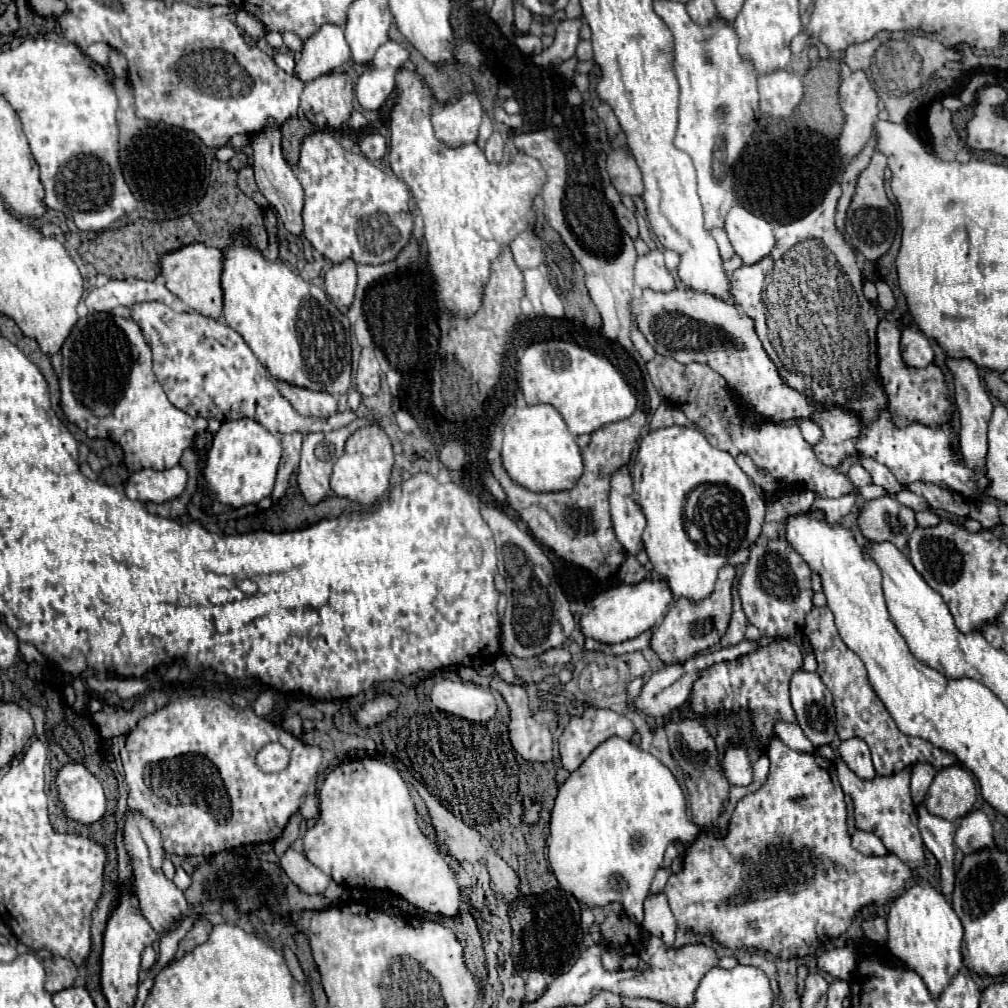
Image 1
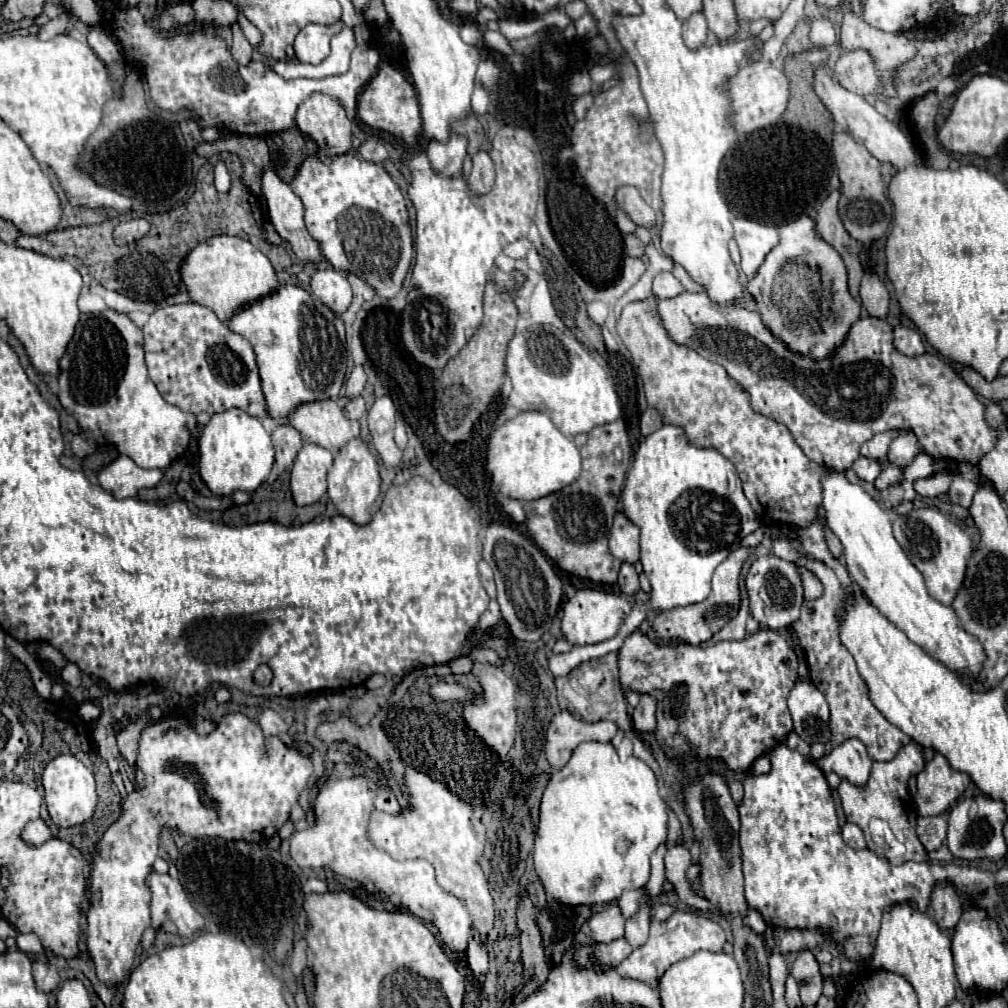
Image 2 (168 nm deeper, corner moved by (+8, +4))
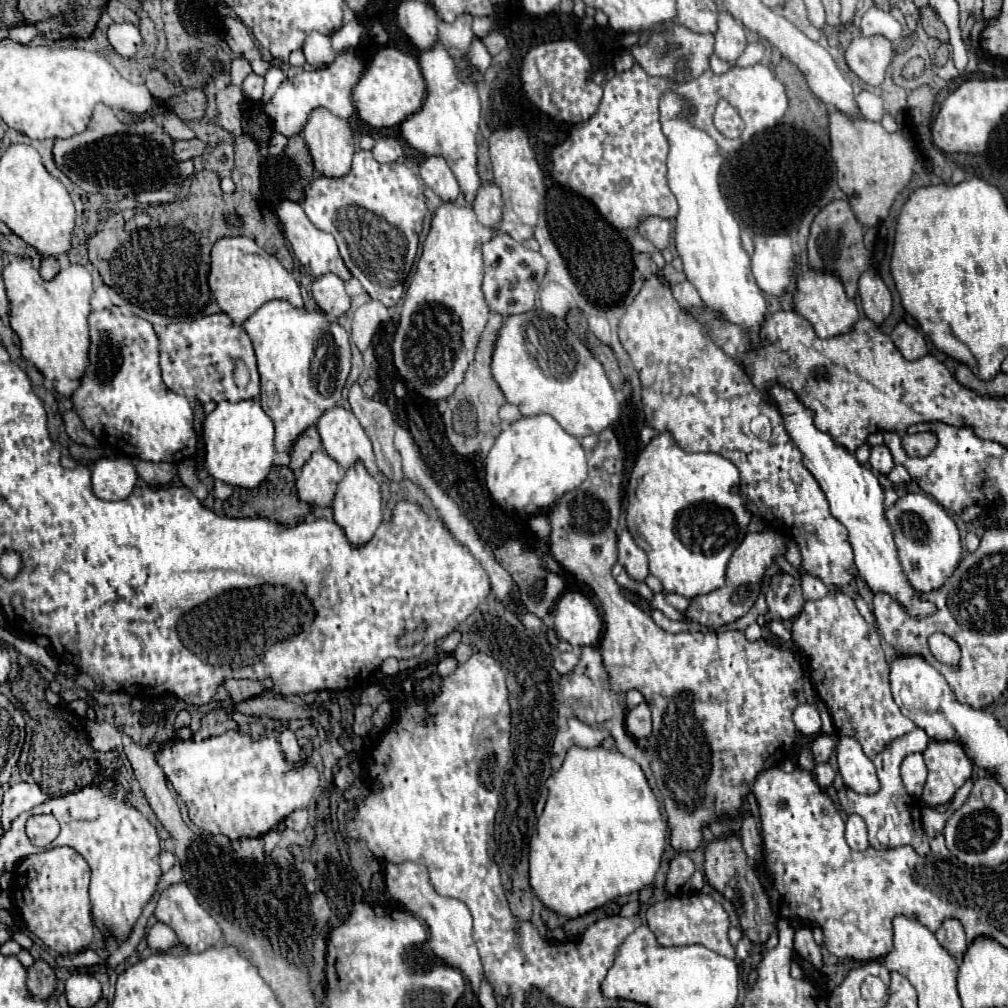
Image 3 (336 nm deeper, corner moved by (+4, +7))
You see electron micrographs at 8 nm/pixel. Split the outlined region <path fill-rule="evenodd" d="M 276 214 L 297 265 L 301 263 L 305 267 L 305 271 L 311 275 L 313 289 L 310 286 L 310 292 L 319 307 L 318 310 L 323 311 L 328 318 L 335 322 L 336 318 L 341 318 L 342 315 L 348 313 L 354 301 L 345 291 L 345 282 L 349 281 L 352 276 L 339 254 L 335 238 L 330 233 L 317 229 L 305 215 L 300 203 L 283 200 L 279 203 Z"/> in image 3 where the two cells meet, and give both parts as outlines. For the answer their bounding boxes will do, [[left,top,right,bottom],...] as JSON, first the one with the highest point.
[[276,200,352,282],[310,273,352,322]]

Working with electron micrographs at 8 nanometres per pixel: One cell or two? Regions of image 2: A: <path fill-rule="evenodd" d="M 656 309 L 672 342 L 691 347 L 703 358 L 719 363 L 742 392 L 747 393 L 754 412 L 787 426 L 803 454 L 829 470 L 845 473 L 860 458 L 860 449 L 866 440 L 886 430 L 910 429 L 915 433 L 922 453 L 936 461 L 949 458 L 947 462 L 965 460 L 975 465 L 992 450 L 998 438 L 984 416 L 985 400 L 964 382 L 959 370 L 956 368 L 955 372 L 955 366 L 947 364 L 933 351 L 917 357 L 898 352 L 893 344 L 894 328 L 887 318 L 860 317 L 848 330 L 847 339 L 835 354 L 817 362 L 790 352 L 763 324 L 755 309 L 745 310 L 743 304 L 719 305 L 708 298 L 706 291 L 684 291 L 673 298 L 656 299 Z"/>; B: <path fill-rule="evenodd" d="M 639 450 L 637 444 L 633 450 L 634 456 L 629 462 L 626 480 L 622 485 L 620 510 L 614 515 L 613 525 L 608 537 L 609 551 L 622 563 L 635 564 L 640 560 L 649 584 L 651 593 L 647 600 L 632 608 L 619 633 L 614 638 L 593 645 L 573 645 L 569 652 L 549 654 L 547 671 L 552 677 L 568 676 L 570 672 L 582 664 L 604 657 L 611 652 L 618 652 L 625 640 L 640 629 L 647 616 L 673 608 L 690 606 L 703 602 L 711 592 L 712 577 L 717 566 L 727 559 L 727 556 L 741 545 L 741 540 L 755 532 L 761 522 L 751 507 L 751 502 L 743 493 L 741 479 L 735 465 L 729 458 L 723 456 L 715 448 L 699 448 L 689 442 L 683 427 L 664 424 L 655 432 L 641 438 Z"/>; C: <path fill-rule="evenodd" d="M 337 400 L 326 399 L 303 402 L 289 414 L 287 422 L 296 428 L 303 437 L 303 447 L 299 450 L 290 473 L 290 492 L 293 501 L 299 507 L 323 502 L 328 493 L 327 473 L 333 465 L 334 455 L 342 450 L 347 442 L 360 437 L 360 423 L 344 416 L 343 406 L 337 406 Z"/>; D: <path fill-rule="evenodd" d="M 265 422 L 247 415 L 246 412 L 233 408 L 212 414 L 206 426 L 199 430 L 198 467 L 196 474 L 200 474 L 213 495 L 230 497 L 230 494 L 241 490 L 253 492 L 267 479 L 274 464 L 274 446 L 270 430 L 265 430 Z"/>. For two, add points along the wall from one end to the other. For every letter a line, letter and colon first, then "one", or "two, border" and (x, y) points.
A: one
B: two, border (620, 508), (639, 529), (640, 559)
C: two, border (304, 441), (318, 443), (334, 454)
D: one

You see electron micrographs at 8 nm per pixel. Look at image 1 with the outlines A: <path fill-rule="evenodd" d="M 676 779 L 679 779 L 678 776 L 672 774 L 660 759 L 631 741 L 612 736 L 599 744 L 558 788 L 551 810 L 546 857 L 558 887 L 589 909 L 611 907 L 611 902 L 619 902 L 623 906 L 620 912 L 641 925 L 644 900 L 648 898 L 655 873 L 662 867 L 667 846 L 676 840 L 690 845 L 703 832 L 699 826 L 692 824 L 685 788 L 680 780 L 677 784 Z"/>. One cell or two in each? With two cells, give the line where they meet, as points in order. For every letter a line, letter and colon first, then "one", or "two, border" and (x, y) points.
A: one

